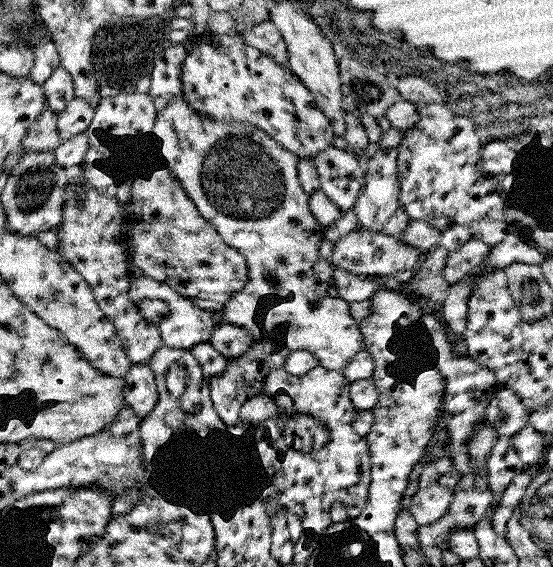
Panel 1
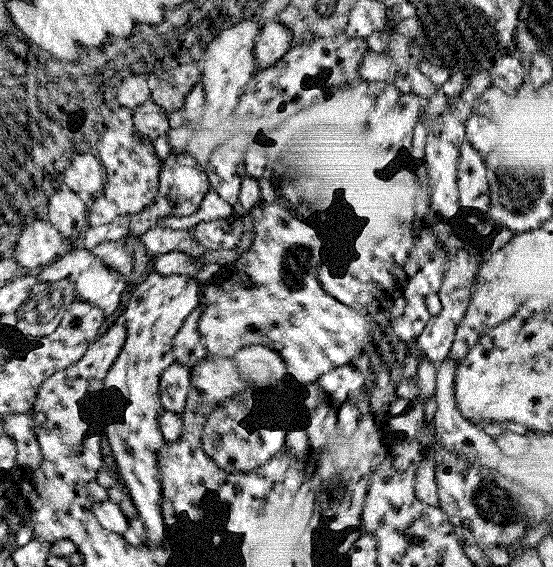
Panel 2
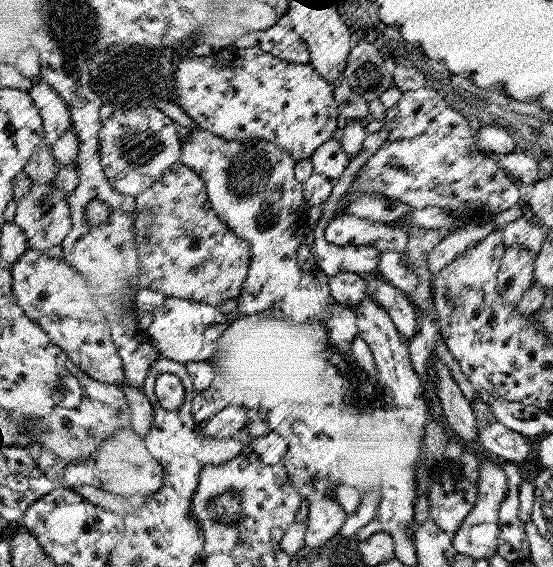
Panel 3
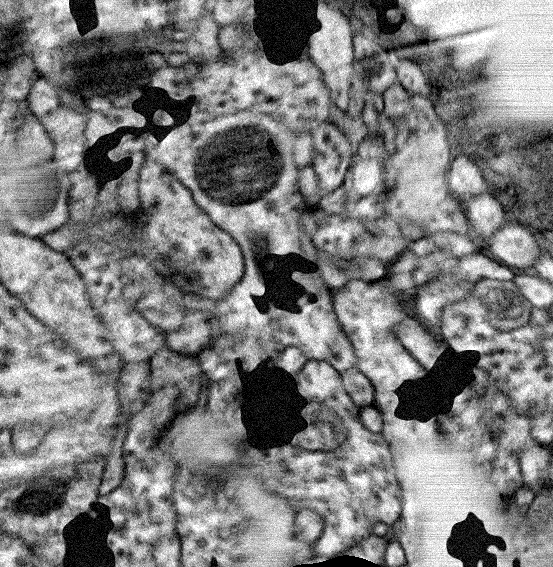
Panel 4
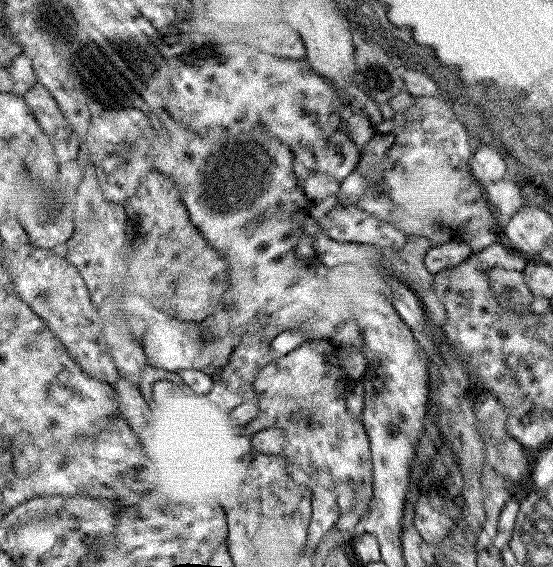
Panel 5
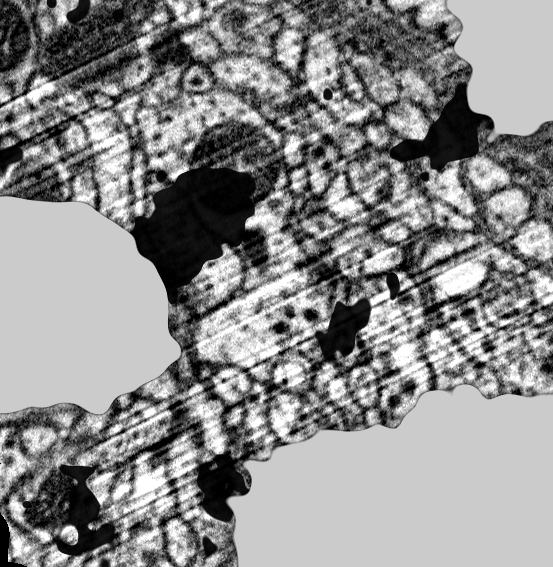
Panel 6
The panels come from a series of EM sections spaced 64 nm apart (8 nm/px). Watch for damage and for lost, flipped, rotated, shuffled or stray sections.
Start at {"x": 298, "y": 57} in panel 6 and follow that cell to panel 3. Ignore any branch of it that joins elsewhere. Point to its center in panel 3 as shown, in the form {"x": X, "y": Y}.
{"x": 282, "y": 43}

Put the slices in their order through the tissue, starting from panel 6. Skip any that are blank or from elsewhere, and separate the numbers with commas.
6, 2, 4, 1, 5, 3

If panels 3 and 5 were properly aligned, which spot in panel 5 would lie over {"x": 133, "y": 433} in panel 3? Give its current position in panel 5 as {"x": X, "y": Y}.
{"x": 131, "y": 436}

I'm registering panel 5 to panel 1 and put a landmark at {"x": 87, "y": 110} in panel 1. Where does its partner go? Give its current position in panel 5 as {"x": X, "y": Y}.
{"x": 77, "y": 126}

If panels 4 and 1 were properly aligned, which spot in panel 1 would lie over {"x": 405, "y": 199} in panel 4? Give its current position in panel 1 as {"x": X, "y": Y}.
{"x": 430, "y": 195}

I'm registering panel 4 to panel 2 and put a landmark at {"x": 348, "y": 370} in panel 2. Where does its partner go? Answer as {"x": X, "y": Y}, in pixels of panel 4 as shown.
{"x": 228, "y": 366}

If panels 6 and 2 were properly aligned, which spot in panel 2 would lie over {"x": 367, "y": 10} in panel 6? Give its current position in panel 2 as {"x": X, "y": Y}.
{"x": 177, "y": 21}

